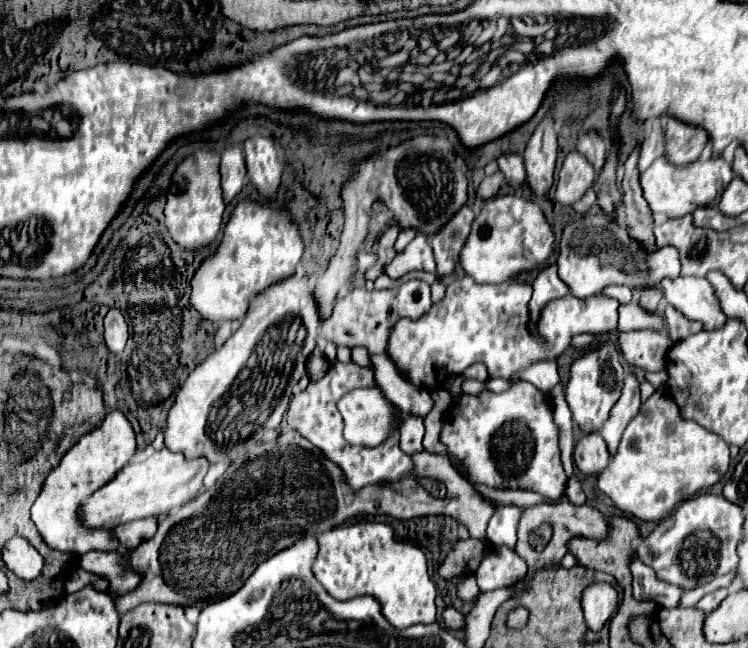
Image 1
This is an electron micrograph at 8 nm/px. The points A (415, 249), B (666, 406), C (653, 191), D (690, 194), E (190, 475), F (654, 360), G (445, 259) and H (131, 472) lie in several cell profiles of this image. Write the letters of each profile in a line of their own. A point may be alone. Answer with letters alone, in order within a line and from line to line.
A
B
C D
E H
F
G

